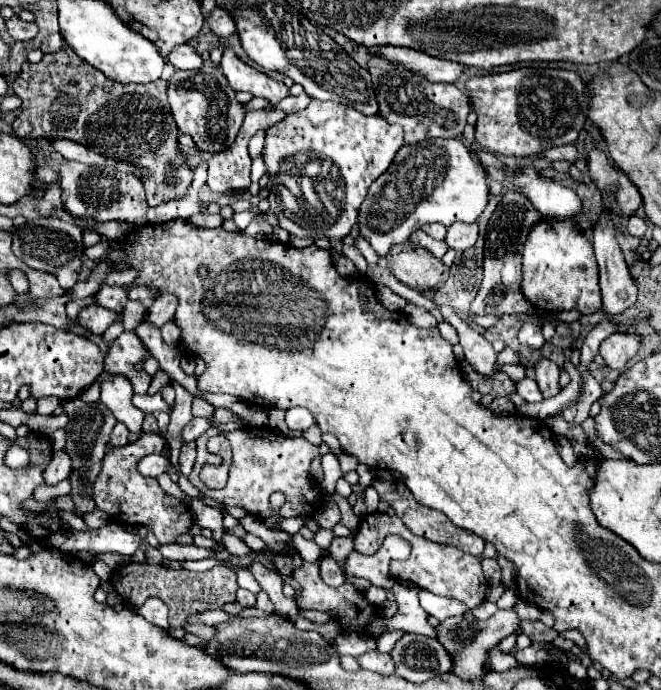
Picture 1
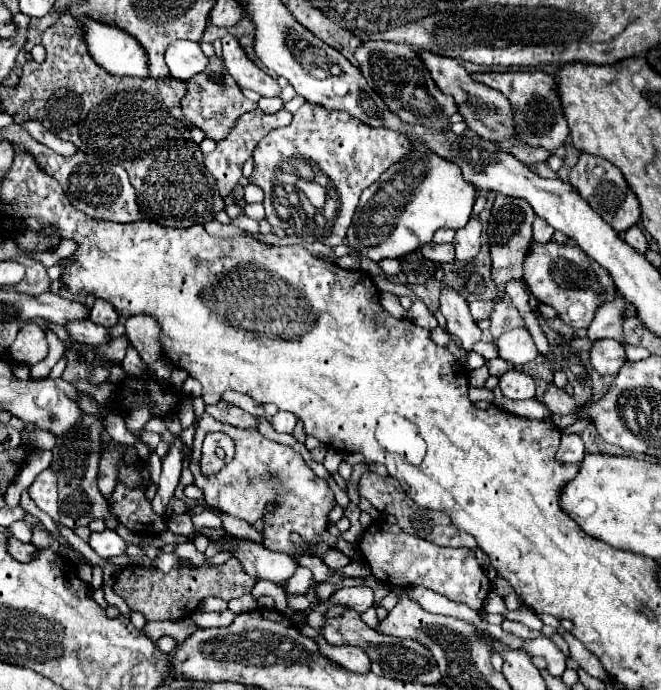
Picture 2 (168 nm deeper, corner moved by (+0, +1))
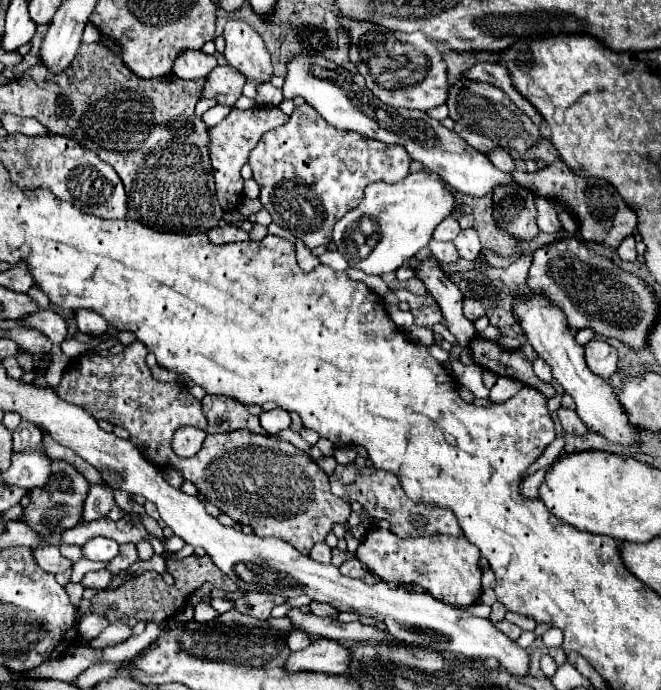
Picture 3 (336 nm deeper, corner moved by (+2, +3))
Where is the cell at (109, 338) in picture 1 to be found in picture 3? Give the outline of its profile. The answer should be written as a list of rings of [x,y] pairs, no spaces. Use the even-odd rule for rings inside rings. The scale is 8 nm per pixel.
[[[77,312],[77,326],[79,332],[91,334],[91,336],[101,336],[107,330],[105,320],[101,320],[101,316],[97,316],[97,312]]]

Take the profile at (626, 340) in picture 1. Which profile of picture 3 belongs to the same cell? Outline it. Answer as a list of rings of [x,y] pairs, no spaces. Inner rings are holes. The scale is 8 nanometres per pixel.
[[[591,340],[585,344],[585,360],[597,376],[609,380],[617,368],[617,350],[605,340]]]

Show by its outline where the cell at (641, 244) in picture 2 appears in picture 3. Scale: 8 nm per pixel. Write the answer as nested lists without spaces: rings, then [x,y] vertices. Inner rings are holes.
[[[627,236],[627,238],[621,242],[621,246],[619,246],[619,256],[621,256],[623,260],[631,260],[631,262],[637,258],[635,238],[633,238],[633,236]]]

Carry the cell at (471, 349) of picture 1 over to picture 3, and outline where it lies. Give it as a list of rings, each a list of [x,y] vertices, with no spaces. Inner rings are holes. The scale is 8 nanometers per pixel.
[[[427,258],[417,268],[417,278],[421,278],[429,290],[429,294],[439,304],[445,324],[451,330],[460,346],[469,345],[473,336],[477,336],[475,324],[465,318],[463,314],[463,294],[459,292],[457,284],[449,280],[449,276],[437,266],[435,258]]]

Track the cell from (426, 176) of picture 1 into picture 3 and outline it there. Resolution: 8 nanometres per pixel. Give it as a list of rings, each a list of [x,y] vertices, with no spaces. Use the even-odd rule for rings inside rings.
[[[429,170],[411,172],[397,184],[373,182],[365,188],[365,196],[357,208],[345,214],[333,228],[333,242],[347,258],[349,266],[361,268],[365,274],[385,274],[397,270],[407,258],[415,256],[429,244],[435,226],[455,212],[455,194],[439,176]],[[369,218],[371,226],[363,224]]]

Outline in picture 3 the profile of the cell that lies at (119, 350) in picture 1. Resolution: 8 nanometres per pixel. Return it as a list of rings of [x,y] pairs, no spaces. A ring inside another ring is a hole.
[[[39,310],[33,316],[27,316],[25,320],[21,320],[27,328],[37,328],[41,330],[45,336],[51,338],[53,344],[61,344],[67,336],[67,322],[63,316],[59,316],[53,310]]]

